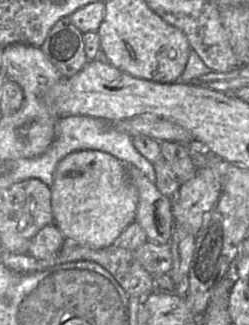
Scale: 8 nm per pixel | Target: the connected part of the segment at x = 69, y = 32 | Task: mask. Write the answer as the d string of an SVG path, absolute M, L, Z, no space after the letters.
M65 16L55 23L40 46L63 77L77 74L89 61L85 53L83 34L72 23L70 16Z

